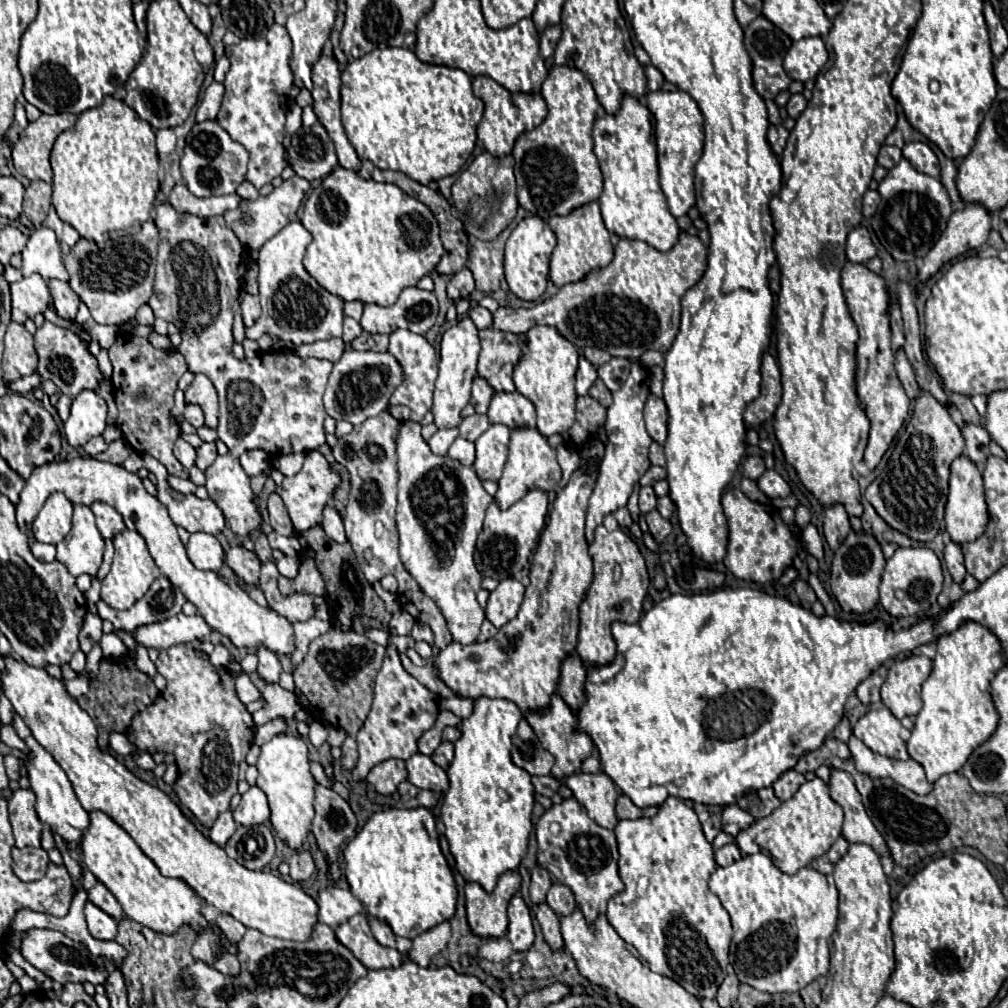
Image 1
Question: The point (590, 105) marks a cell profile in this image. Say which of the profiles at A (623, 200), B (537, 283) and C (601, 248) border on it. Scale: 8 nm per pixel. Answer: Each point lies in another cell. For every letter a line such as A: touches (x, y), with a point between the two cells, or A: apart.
A: touches (593, 143)
B: touches (538, 217)
C: touches (572, 210)

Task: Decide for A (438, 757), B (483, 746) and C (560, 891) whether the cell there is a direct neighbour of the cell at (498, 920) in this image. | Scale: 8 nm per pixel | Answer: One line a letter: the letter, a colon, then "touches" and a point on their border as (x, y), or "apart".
A: apart
B: touches (496, 882)
C: apart

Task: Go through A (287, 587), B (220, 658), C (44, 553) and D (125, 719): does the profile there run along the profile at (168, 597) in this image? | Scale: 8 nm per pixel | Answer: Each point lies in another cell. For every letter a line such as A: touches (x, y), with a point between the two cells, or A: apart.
A: apart
B: apart
C: apart
D: touches (124, 631)

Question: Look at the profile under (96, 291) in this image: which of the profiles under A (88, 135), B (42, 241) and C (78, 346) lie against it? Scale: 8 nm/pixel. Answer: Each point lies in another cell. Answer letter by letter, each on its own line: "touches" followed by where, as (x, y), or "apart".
A: touches (128, 234)
B: touches (65, 268)
C: apart

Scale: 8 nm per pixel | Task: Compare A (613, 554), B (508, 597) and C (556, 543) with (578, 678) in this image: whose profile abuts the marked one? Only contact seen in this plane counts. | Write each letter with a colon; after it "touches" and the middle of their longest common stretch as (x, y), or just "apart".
A: touches (581, 659)
B: apart
C: touches (559, 670)

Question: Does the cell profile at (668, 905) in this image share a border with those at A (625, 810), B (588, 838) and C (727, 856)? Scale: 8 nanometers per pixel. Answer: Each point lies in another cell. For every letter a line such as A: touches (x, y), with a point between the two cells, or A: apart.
A: touches (630, 818)
B: touches (617, 871)
C: touches (714, 858)

